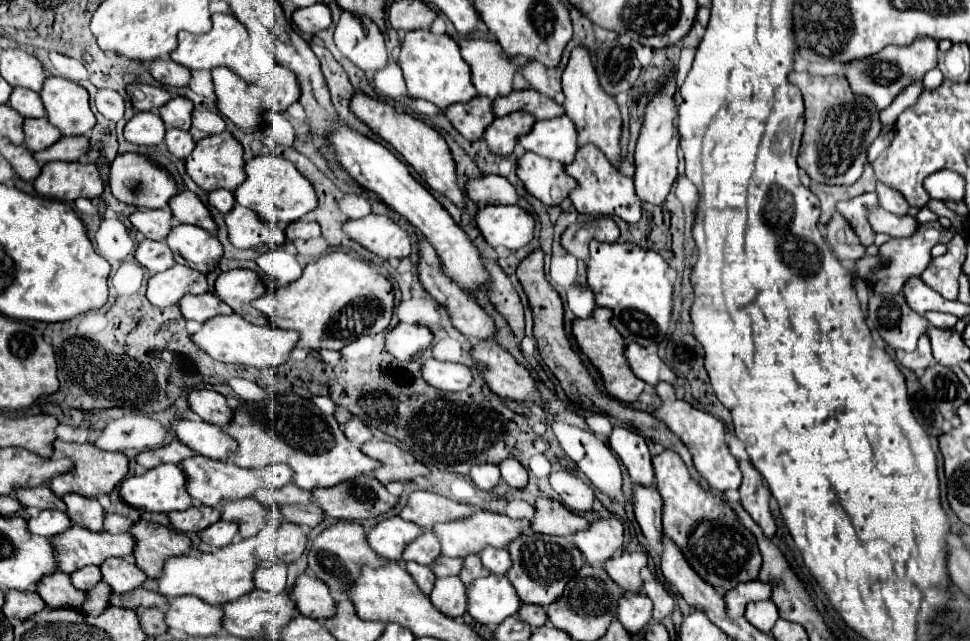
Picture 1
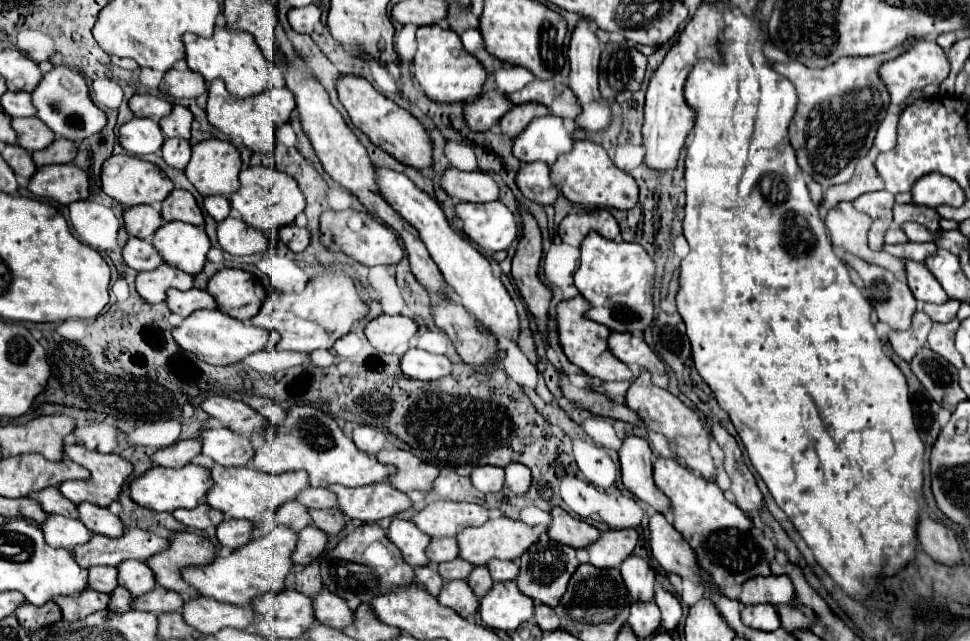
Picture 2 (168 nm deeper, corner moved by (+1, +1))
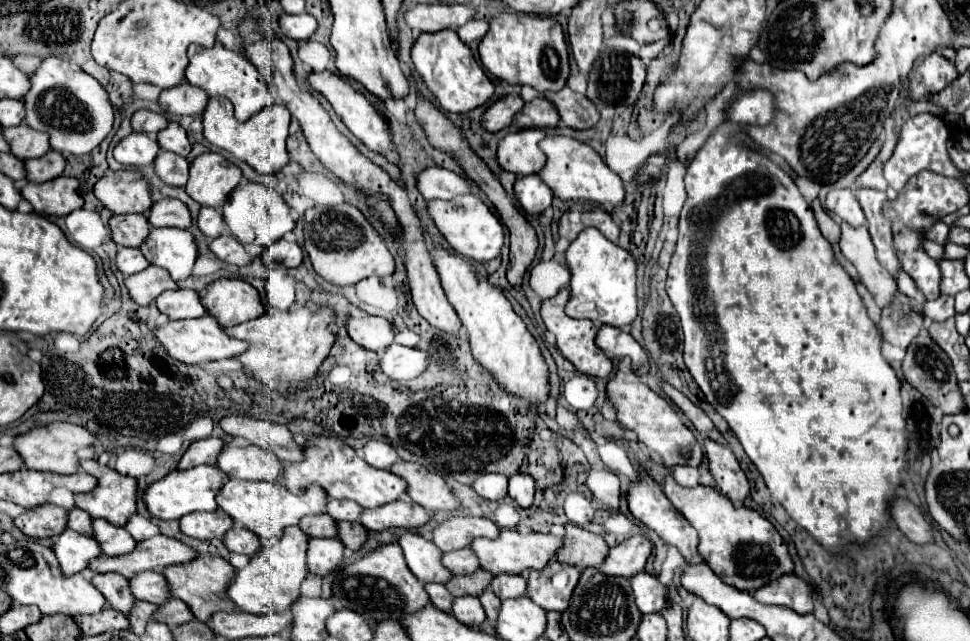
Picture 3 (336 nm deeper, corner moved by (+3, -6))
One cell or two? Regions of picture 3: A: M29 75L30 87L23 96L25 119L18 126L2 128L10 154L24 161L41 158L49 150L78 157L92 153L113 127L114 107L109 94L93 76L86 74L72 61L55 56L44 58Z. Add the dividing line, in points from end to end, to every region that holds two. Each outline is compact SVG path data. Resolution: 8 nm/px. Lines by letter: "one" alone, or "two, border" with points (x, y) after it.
A: two, border (24, 120), (32, 129), (44, 131), (49, 136), (49, 145), (52, 149)

